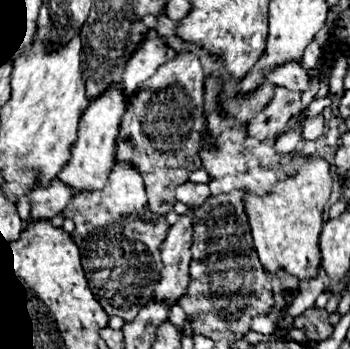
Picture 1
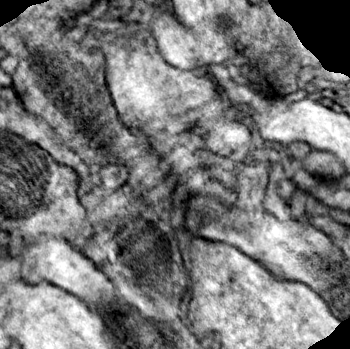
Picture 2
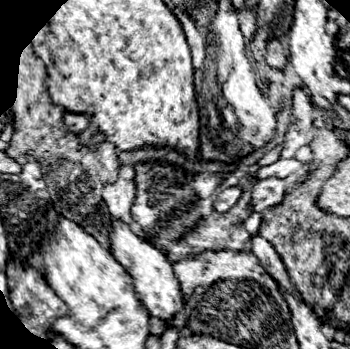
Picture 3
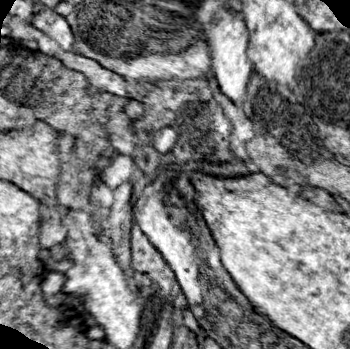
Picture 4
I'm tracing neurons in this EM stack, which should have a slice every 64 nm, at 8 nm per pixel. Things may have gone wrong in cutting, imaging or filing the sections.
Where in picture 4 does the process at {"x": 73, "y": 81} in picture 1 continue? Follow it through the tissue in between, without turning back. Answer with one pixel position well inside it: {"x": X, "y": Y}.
{"x": 267, "y": 3}

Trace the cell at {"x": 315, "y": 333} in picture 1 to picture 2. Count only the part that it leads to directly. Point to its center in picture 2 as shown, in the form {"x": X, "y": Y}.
{"x": 117, "y": 6}

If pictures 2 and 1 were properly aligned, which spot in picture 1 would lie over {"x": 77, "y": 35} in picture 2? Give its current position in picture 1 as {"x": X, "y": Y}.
{"x": 268, "y": 325}

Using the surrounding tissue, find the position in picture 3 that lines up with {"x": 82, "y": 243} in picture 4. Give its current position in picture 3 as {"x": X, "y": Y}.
{"x": 340, "y": 125}

